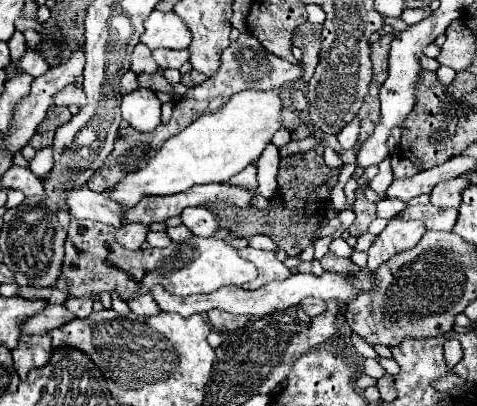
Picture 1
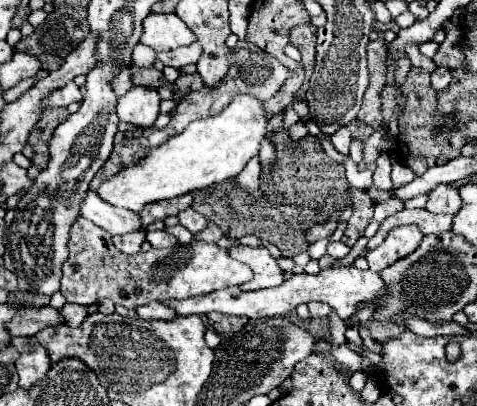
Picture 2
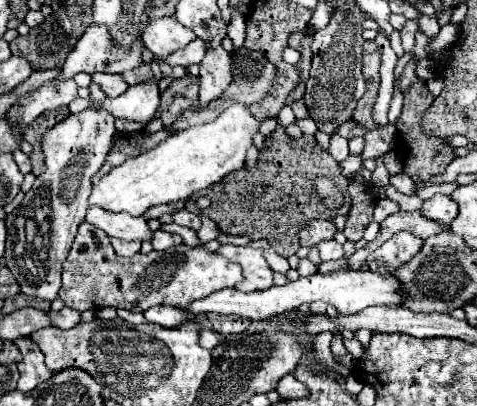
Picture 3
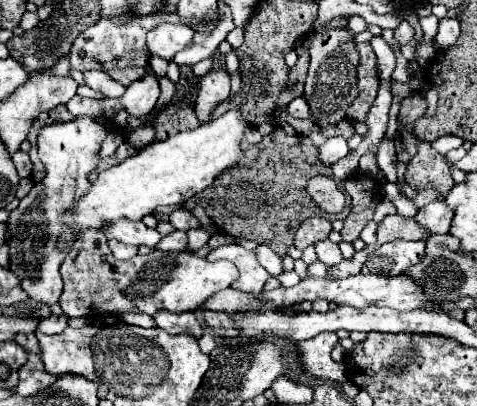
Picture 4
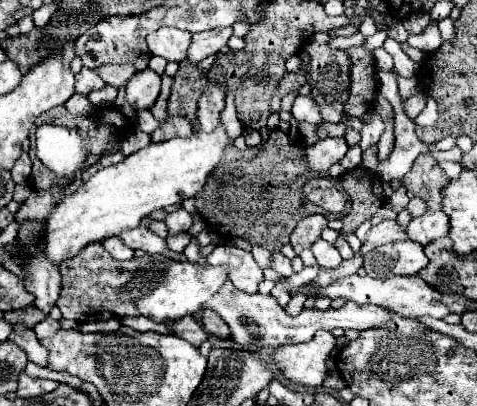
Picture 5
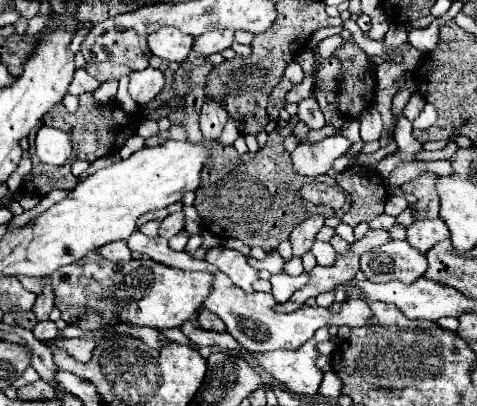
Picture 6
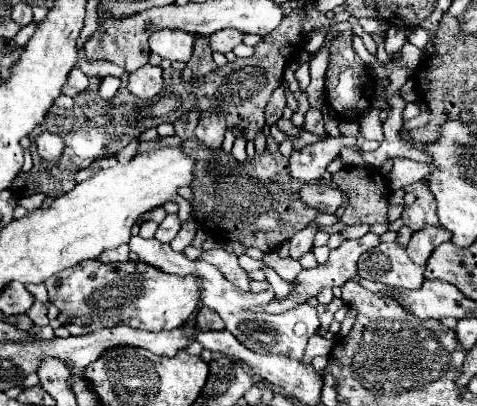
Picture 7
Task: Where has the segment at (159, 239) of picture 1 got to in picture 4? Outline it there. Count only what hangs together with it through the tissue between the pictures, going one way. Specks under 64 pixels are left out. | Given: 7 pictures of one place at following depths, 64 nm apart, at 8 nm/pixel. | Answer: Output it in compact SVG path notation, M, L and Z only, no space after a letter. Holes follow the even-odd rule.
M172 232L160 240L158 248L170 250L170 252L182 252L188 248L188 236L186 236L186 232Z

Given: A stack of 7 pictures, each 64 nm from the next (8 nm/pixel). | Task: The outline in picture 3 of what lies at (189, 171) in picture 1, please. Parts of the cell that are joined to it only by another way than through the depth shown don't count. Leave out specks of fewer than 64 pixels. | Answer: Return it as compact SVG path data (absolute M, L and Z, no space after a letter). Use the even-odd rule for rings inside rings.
M232 104L214 122L174 132L156 148L112 168L98 180L98 184L94 184L88 204L100 206L108 212L142 216L152 206L188 200L194 192L200 192L222 180L226 174L244 168L246 150L252 146L252 136L258 128L260 120L250 116L248 104Z

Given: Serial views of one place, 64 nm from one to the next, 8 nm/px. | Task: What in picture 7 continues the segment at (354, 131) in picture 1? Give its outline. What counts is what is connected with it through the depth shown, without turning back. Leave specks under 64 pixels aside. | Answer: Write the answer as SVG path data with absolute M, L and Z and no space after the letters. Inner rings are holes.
M356 137L328 138L314 142L290 156L290 176L302 182L320 180L326 172L326 166L338 156L338 150L344 146L356 146Z

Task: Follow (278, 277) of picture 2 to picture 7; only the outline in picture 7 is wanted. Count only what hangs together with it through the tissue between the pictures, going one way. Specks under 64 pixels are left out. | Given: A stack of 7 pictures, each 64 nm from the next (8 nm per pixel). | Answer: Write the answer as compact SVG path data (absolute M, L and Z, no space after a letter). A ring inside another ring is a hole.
M216 248L216 250L206 250L198 256L198 260L204 260L204 262L210 262L212 266L216 266L222 276L232 282L236 288L240 290L248 290L250 286L250 280L248 280L248 274L238 266L238 256L234 252L228 252L224 248Z

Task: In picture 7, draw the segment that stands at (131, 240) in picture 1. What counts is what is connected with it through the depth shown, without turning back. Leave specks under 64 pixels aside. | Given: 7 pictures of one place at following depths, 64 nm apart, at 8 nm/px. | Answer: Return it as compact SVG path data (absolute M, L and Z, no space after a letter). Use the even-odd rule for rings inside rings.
M122 244L122 246L114 248L114 250L106 250L98 260L106 262L106 264L110 264L110 262L126 262L128 260L128 246Z

